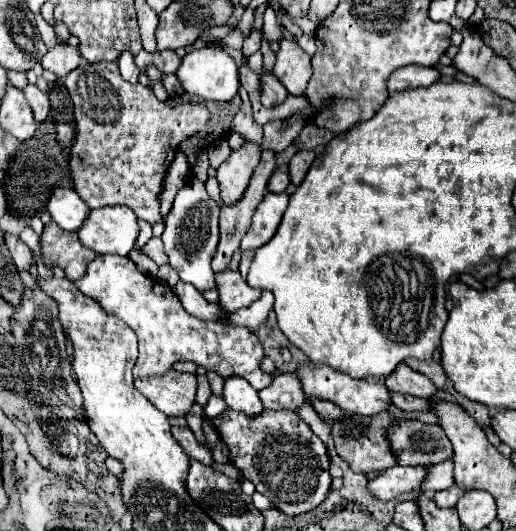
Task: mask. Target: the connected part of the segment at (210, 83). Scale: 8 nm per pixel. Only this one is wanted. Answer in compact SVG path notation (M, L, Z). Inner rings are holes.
M199 48L189 54L185 54L181 68L177 70L177 76L183 84L183 88L191 94L197 94L205 100L213 102L229 102L239 94L239 66L237 62L223 50L223 48Z

